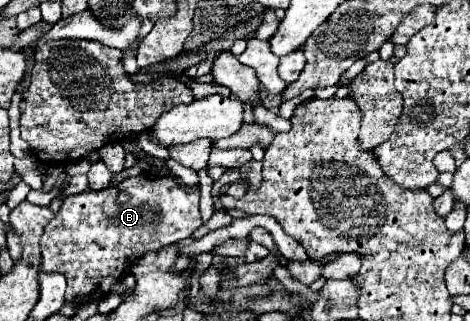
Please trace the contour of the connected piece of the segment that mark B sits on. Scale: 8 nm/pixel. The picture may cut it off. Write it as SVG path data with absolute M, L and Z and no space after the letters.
M136 176L124 180L116 188L106 188L102 192L82 192L68 196L60 212L44 228L40 250L42 250L42 270L60 272L68 280L66 300L76 304L94 302L106 296L106 290L118 282L122 272L136 262L148 250L160 250L168 244L190 238L202 226L200 222L200 194L188 190L172 176Z

